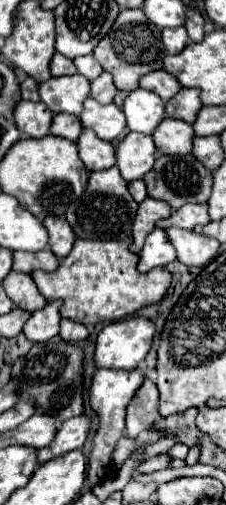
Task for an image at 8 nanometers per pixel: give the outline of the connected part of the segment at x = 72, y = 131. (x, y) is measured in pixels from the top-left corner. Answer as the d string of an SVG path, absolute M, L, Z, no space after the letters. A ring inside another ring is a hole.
M55 114L53 116L53 124L51 124L53 136L63 136L63 138L75 142L79 138L81 130L83 130L83 126L81 126L79 116L73 116L73 114Z

